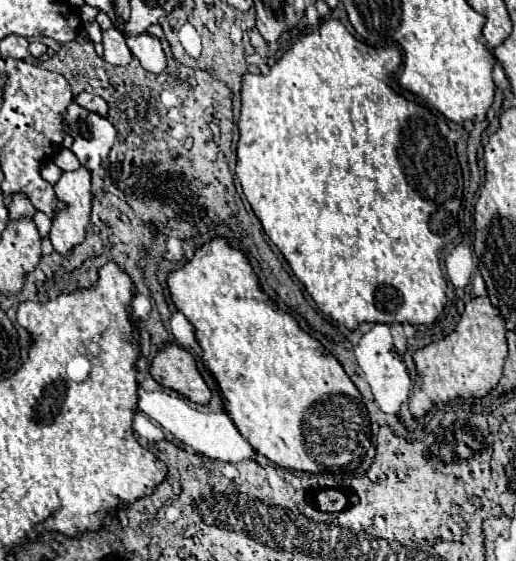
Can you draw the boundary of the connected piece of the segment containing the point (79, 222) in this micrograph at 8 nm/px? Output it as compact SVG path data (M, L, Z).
M78 168L76 172L64 172L62 178L56 182L54 190L56 196L68 204L68 208L52 220L50 242L54 250L64 256L74 246L84 242L92 208L90 172L86 168Z

